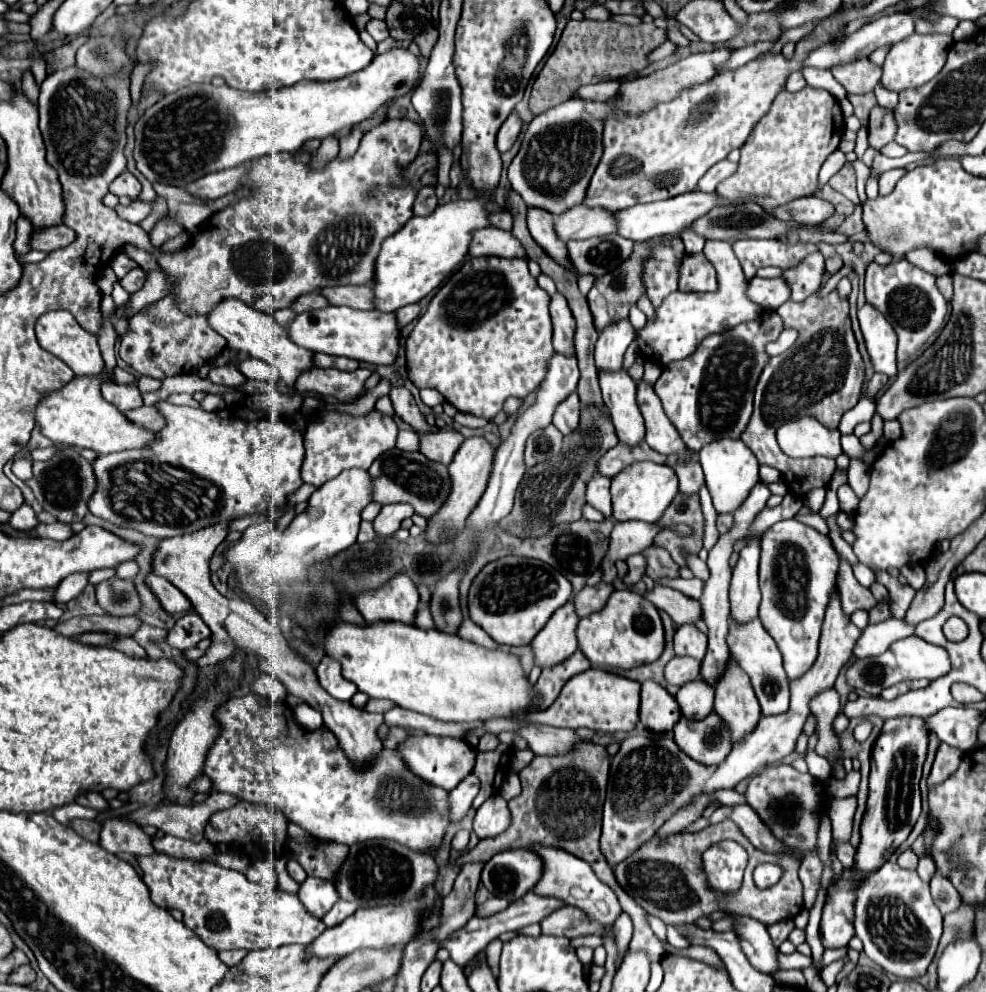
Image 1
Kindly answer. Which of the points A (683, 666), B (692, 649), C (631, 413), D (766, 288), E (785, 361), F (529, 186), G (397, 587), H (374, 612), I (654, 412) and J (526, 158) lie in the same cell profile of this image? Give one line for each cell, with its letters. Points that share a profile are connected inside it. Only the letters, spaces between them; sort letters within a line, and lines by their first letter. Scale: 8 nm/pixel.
A
B
C
D
E
F J
G H
I

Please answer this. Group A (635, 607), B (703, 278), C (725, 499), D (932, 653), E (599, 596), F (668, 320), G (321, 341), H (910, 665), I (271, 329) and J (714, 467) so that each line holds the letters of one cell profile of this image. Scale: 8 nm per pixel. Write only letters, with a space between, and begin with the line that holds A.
A
B
C J
D H
E
F
G
I

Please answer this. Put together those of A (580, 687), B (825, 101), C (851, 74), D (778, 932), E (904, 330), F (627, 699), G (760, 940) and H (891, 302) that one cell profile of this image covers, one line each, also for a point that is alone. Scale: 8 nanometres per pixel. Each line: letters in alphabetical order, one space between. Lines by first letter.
A F
B
C
D
E H
G

